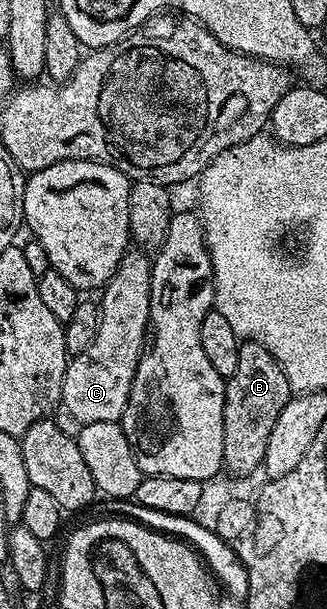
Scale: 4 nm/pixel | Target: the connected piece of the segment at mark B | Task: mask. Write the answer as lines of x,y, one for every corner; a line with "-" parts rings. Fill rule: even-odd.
244,341
237,356
237,372
226,379
223,409
223,465
226,473
251,474
264,465
266,444
293,391
281,364
256,342

